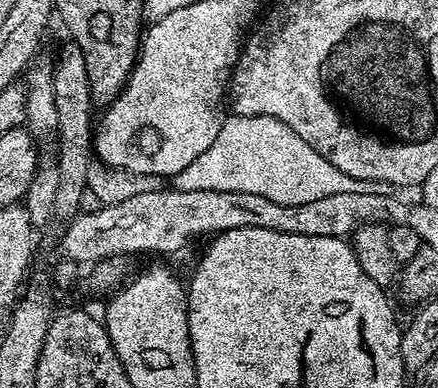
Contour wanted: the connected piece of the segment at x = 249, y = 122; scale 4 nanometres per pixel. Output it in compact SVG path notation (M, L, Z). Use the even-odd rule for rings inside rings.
M228 115L221 132L203 154L207 156L199 164L203 172L211 172L211 168L235 168L235 172L243 172L243 184L235 184L235 192L259 194L282 205L301 205L307 202L307 196L313 201L332 196L333 164L272 116Z

